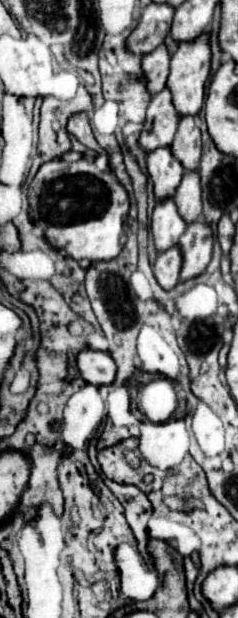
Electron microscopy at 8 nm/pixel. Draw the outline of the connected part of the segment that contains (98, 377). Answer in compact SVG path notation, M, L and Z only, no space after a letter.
M85 348L77 354L77 368L81 378L95 386L111 384L117 372L117 366L107 352L91 350L91 348Z

